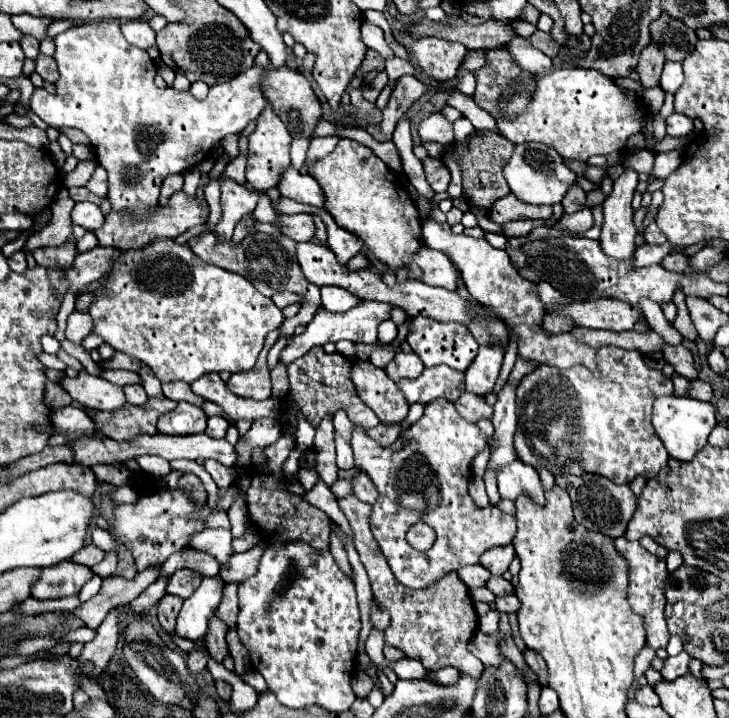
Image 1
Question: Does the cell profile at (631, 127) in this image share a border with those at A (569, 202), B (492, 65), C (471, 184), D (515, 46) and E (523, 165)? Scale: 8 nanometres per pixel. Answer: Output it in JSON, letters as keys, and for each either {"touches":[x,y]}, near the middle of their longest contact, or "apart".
{"A":"apart","B":{"touches":[524,103]},"C":{"touches":[506,138]},"D":{"touches":[546,72]},"E":{"touches":[543,143]}}

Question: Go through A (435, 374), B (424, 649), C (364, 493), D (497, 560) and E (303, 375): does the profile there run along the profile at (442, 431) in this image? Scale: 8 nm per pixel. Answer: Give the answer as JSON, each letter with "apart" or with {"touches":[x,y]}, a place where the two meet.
{"A":{"touches":[440,397]},"B":{"touches":[389,564]},"C":{"touches":[373,485]},"D":{"touches":[493,547]},"E":{"touches":[361,425]}}

